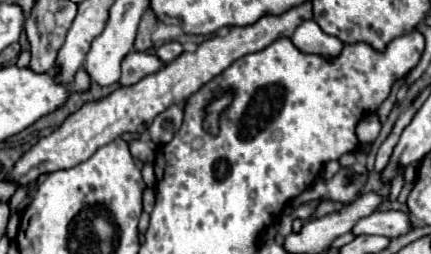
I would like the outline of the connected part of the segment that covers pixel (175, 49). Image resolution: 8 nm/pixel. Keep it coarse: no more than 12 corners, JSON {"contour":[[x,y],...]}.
{"contour":[[165,42],[157,48],[163,62],[173,62],[183,46],[179,42]]}

